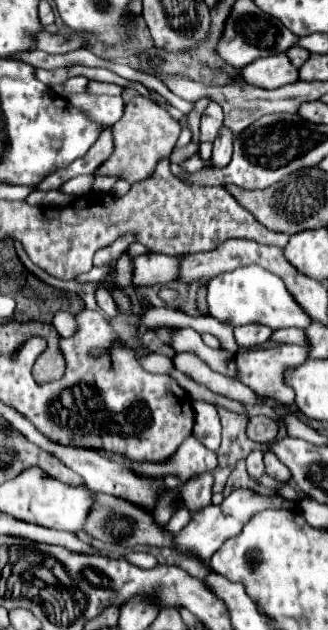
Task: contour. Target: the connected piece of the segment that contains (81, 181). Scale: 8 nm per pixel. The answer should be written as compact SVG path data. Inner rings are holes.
M85 175L85 177L73 177L71 181L63 183L59 187L61 193L67 193L67 195L85 195L93 189L93 177L91 175Z

